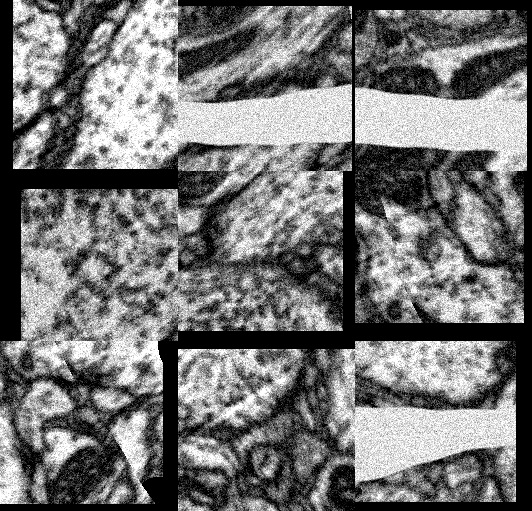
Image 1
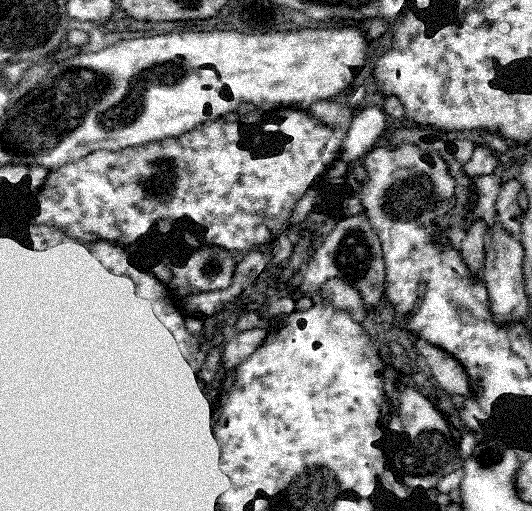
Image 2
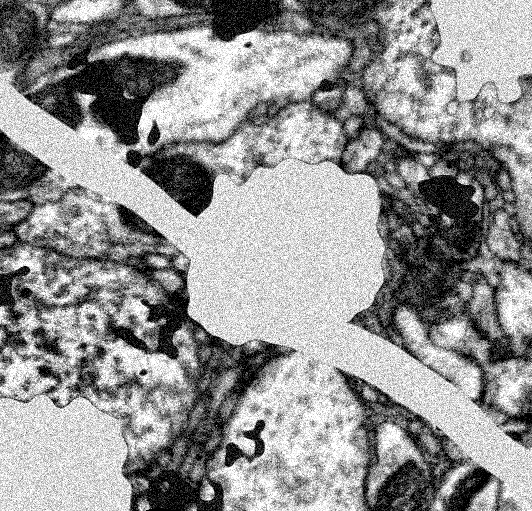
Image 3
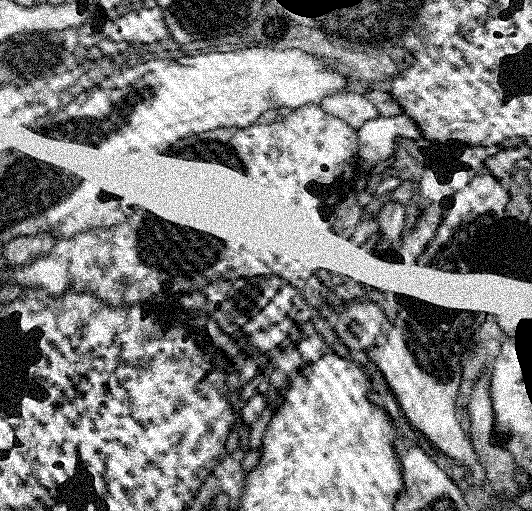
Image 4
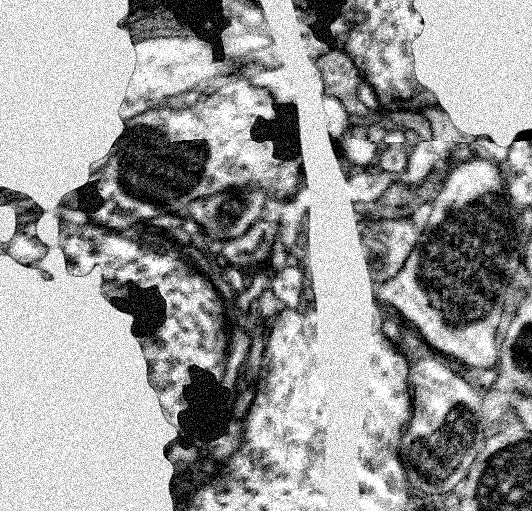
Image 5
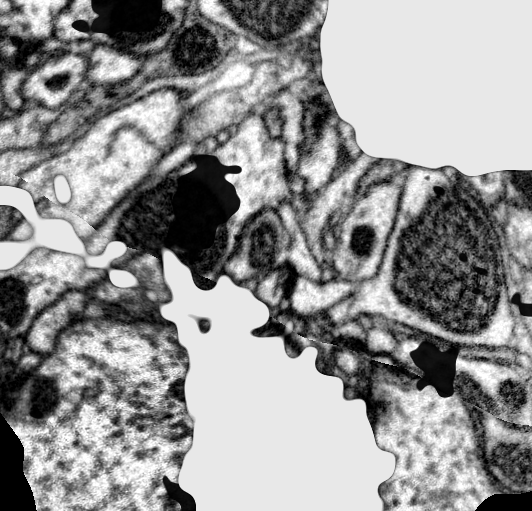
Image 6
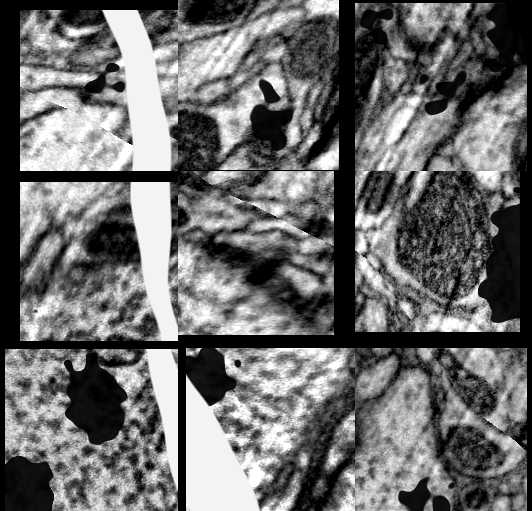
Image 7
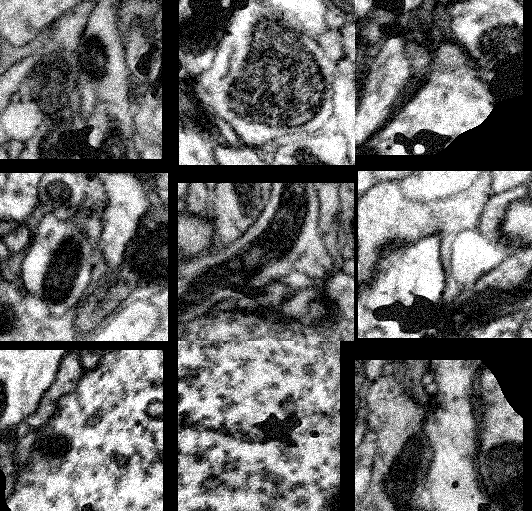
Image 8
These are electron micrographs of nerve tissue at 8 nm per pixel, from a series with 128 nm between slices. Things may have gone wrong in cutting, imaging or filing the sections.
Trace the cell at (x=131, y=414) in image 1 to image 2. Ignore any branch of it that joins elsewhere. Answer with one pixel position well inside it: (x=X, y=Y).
(x=488, y=496)

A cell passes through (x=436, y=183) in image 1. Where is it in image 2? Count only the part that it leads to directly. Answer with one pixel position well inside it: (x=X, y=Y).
(x=473, y=249)

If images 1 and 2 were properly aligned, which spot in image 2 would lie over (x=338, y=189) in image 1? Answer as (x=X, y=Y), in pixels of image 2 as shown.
(x=184, y=189)

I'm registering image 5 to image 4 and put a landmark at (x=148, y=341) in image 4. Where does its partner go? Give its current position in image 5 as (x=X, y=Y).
(x=134, y=266)

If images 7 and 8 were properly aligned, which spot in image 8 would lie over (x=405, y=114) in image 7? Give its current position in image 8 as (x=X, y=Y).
(x=367, y=475)

